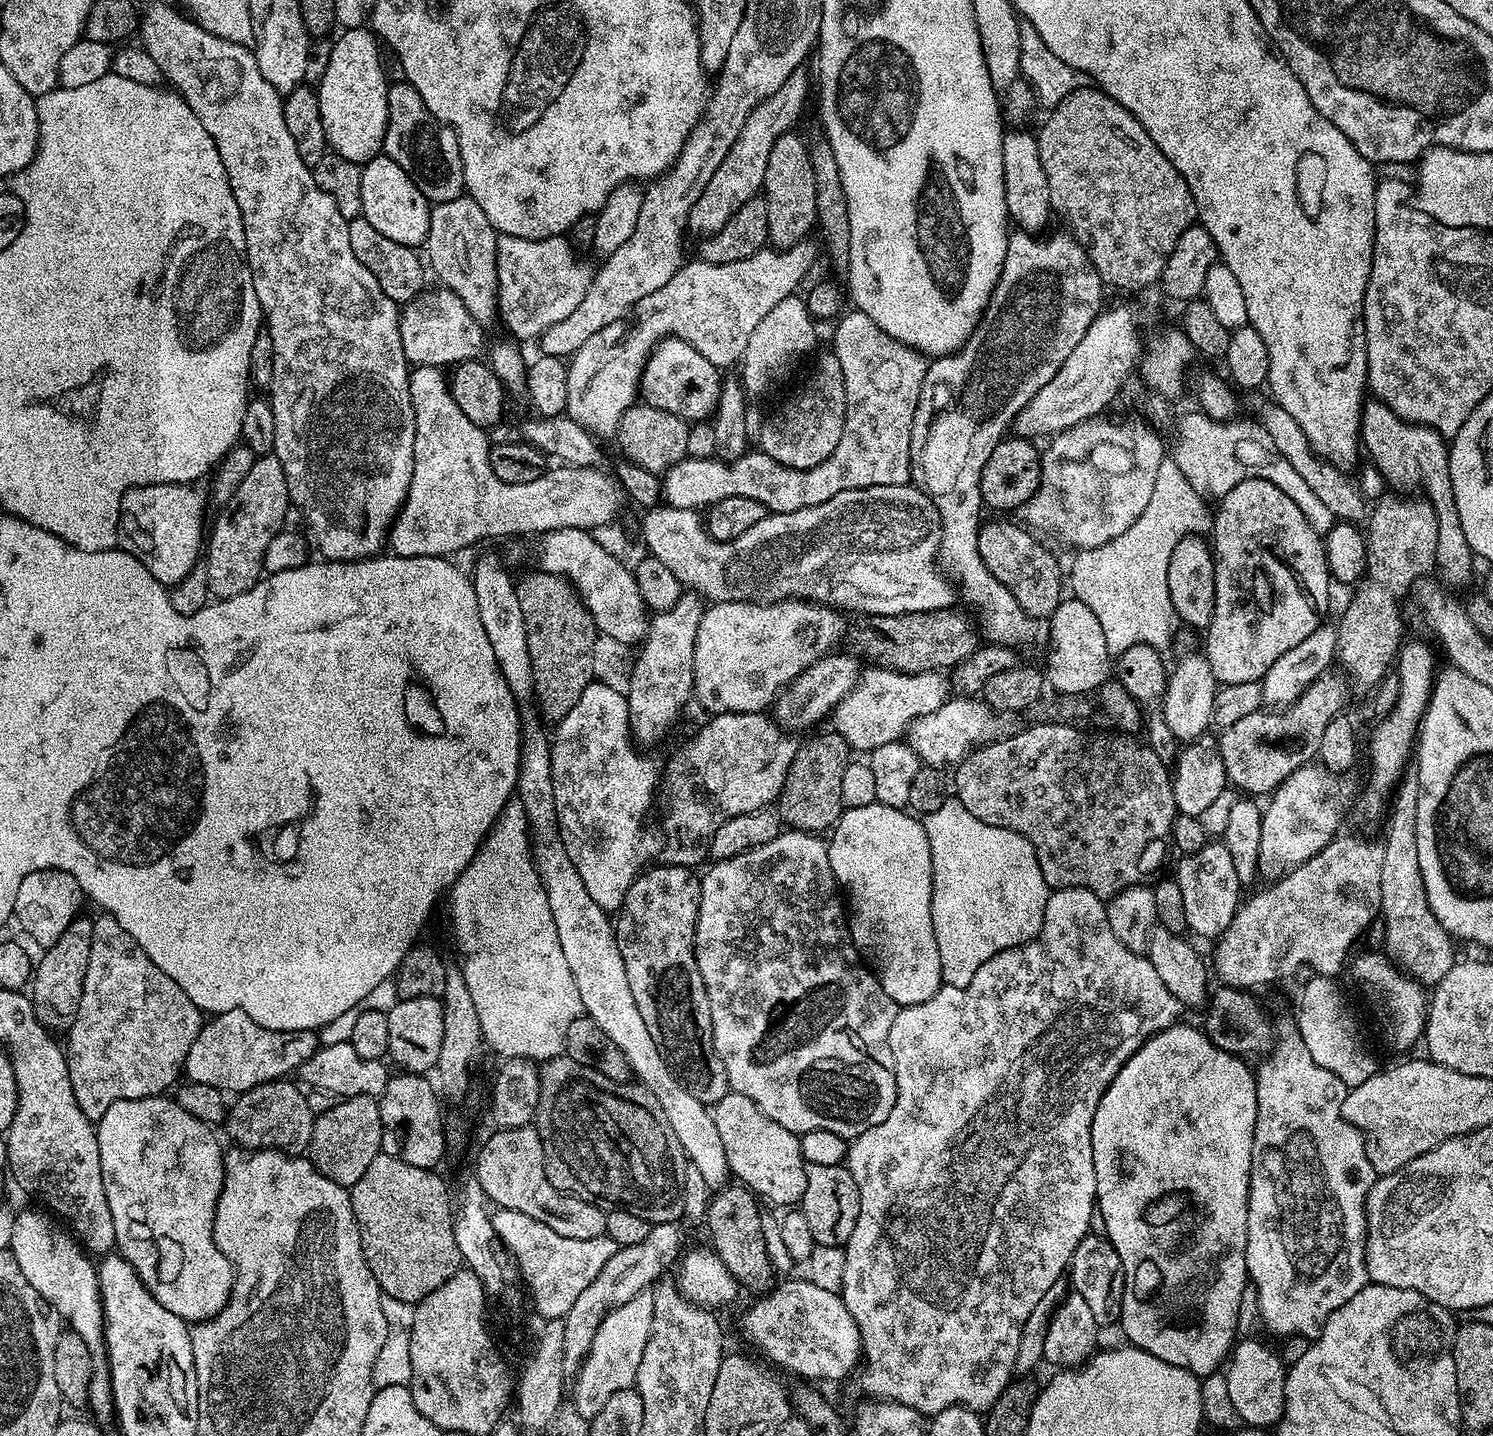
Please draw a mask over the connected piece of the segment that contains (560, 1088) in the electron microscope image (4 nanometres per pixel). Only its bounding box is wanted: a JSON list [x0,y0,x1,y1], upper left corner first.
[534,1054,686,1225]

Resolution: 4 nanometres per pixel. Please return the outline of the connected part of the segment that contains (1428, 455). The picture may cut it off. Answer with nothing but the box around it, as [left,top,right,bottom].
[1360,398,1474,586]

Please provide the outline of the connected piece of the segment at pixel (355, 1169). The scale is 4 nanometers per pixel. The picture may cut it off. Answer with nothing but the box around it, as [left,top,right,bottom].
[310,1096,382,1189]

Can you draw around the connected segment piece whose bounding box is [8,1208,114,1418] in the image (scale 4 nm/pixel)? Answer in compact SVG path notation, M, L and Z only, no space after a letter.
M26 1208L14 1214L14 1227L8 1250L18 1262L26 1280L76 1332L92 1352L92 1370L88 1387L89 1409L100 1418L113 1415L112 1376L108 1370L107 1348L104 1342L104 1307L101 1306L99 1271L79 1241L45 1209Z

